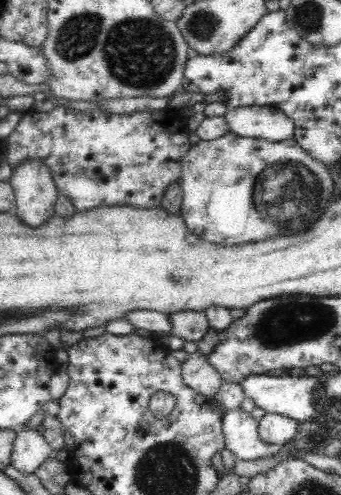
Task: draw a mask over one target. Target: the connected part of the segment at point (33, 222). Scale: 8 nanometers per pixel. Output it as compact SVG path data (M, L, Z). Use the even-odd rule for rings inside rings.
M24 160L14 170L9 184L15 193L13 214L30 228L38 228L55 215L59 193L42 161Z

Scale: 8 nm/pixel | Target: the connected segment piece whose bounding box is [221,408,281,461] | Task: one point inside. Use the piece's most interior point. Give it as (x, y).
(239, 428)

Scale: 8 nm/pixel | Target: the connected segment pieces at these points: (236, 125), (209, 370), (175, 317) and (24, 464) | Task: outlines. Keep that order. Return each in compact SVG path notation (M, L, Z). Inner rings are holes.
M258 105L227 109L222 118L227 121L230 132L252 140L289 140L296 128L286 113L275 108L259 108Z
M198 351L190 353L187 360L181 363L181 375L183 381L201 396L214 400L224 384L220 374L214 370L210 363L206 363L206 357Z
M176 310L176 312L168 312L166 317L170 321L169 334L188 340L188 342L198 342L208 330L209 322L202 311Z
M36 429L18 430L10 452L12 468L22 474L35 474L35 470L51 456L53 448L40 433L36 433Z

